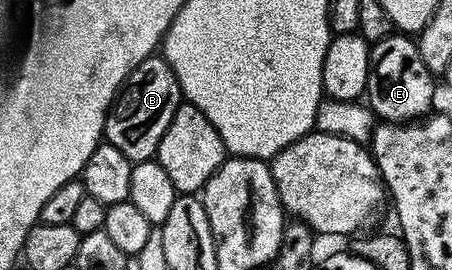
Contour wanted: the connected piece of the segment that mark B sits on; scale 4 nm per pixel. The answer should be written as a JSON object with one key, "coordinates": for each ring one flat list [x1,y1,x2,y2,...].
{"coordinates":[[151,55,143,59,126,79,110,114,106,116,105,140,120,147,132,162,148,161,157,154,160,139,172,123,172,115,184,103,182,88,165,57]]}

